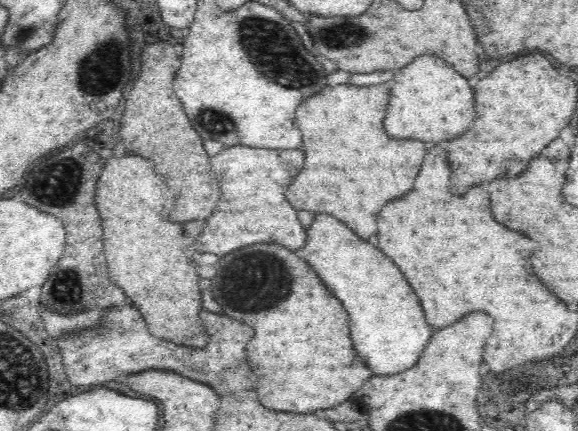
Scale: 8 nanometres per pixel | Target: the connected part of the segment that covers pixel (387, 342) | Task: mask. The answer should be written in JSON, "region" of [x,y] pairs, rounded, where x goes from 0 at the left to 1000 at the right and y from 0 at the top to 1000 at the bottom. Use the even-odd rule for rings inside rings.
{"region":[[[552,494],[529,531],[528,568],[509,585],[559,647],[604,726],[607,787],[645,870],[690,865],[715,852],[749,777],[728,703],[690,619],[576,499]]]}

